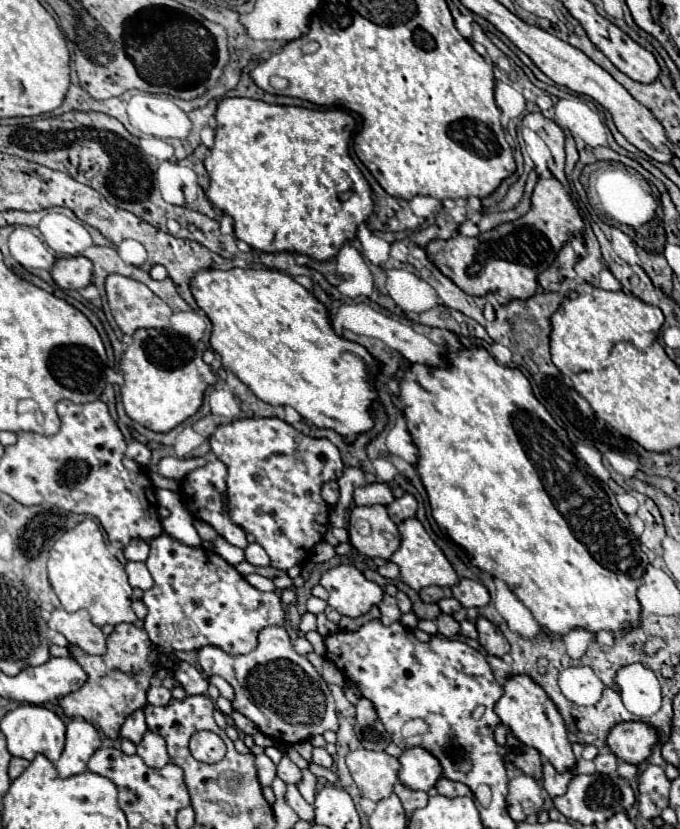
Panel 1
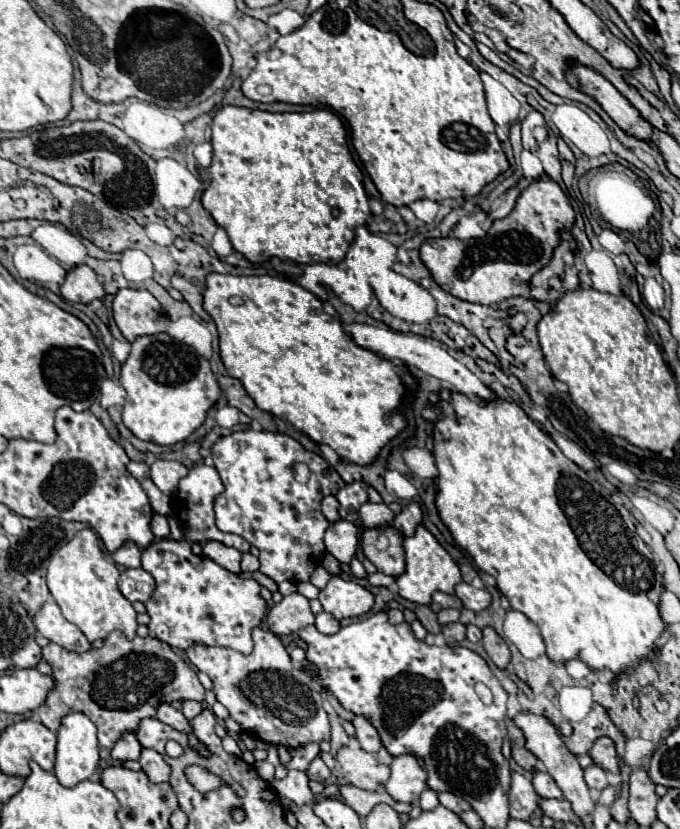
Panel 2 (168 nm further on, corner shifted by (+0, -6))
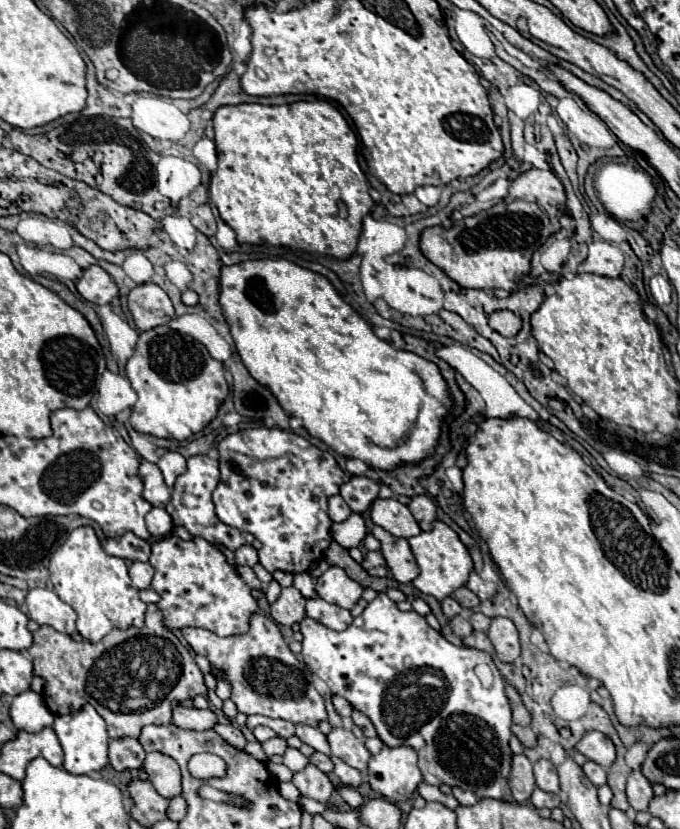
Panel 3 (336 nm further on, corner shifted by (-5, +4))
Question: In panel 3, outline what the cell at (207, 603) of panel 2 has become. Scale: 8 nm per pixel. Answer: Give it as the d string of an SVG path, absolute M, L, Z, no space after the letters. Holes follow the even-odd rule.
M168 535L152 545L150 565L156 571L152 589L162 597L158 607L166 627L202 627L220 637L244 633L248 629L250 615L258 609L256 599L250 595L258 579L252 569L230 567L218 545L202 537L182 541L176 535Z

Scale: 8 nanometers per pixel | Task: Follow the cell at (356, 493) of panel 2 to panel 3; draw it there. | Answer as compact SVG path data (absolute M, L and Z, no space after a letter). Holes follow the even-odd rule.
M352 477L348 483L340 487L340 495L348 503L352 513L362 515L378 499L378 489L380 485L368 477Z

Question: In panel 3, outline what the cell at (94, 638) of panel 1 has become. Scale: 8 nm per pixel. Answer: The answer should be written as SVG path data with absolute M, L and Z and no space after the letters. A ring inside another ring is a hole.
M34 587L26 595L28 617L38 625L52 625L56 631L72 635L76 631L76 613L50 589Z

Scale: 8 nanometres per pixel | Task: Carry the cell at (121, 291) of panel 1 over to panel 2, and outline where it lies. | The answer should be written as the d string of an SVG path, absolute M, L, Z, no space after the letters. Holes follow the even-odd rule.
M119 289L113 299L113 319L127 341L141 335L167 333L169 317L161 303L145 289Z

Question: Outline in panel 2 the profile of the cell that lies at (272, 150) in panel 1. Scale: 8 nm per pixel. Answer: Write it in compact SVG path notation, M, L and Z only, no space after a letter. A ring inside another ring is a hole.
M225 105L215 113L211 129L213 129L213 135L211 135L213 156L211 165L207 169L211 183L203 191L201 201L203 201L203 207L213 215L217 225L227 231L227 235L233 243L233 249L239 251L243 257L247 257L253 263L261 263L261 261L267 261L271 257L279 257L279 259L289 259L289 261L295 261L295 263L337 265L345 257L345 253L347 253L347 249L349 249L349 245L355 237L355 229L371 217L369 199L367 199L367 193L365 193L365 187L363 187L363 173L355 165L351 151L347 147L347 129L345 129L341 117L335 115L333 111L327 111L327 109L317 109L317 111L311 111L311 113L267 113L267 111L257 111L257 109L249 111L245 107Z

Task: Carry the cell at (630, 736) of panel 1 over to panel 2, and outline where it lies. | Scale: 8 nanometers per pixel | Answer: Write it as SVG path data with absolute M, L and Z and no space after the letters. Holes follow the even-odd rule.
M599 737L591 749L591 759L593 763L605 767L609 773L615 773L619 775L621 769L619 769L619 755L615 751L615 743L613 739L609 737Z

